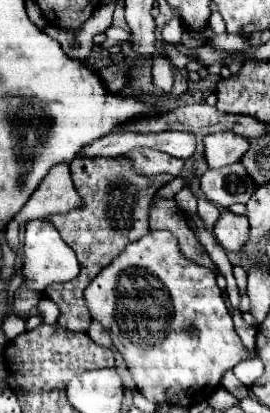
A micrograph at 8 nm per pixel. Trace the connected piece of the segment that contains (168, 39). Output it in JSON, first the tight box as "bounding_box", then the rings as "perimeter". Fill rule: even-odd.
{"bounding_box":[162,17,185,44],"perimeter":[[[173,17],[162,29],[162,40],[169,44],[178,44],[185,31],[184,24],[180,17]]]}

